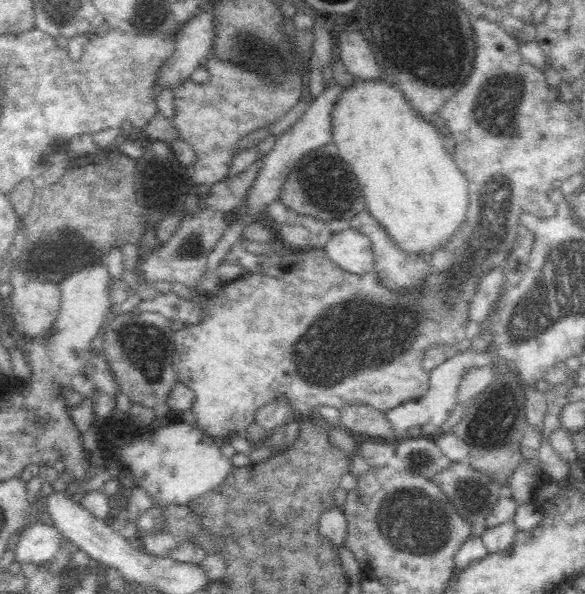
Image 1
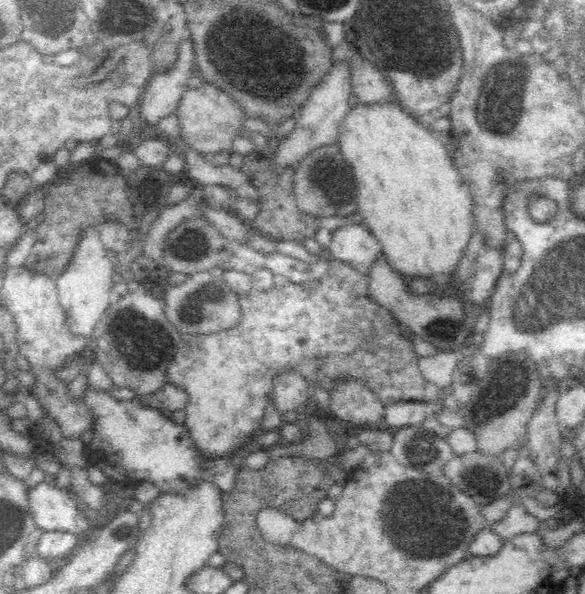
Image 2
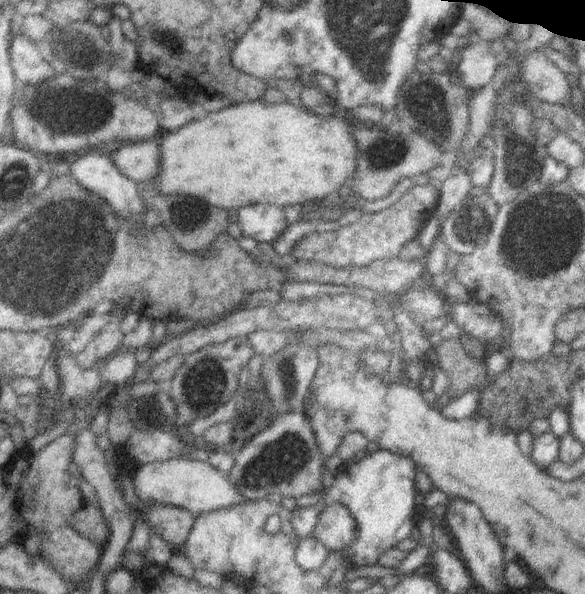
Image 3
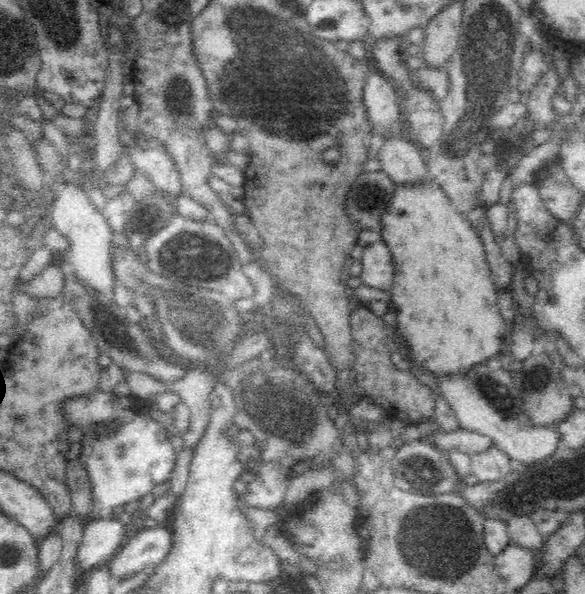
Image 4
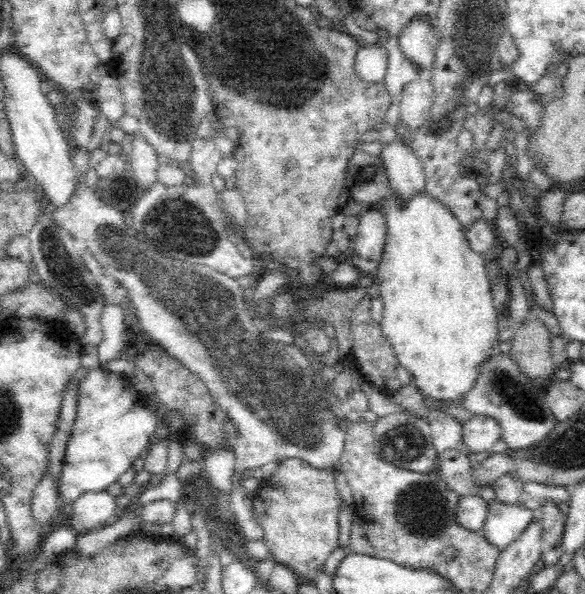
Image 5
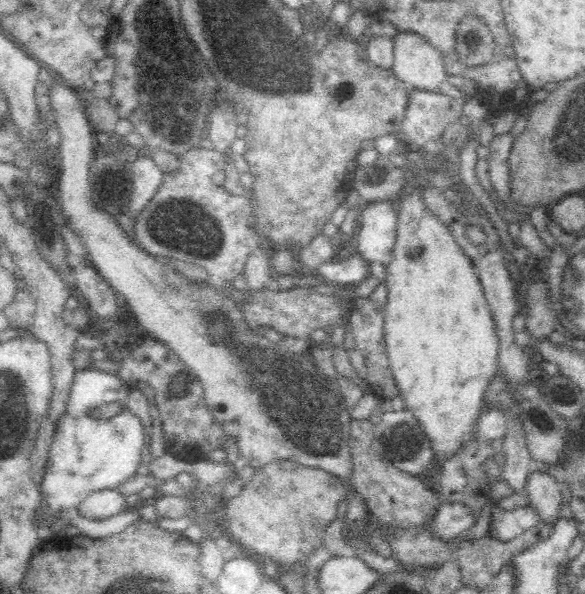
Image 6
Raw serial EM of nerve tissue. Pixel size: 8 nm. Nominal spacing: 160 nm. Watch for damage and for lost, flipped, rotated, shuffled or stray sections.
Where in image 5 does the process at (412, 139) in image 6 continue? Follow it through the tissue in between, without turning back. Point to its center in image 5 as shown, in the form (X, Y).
(415, 104)

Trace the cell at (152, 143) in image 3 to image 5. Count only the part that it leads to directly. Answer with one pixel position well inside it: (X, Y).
(439, 312)

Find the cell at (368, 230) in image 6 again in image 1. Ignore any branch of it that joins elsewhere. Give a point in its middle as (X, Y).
(352, 252)

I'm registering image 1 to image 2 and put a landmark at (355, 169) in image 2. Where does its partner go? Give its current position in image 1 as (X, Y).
(357, 170)

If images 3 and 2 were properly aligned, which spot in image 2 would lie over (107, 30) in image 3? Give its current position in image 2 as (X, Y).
(492, 40)

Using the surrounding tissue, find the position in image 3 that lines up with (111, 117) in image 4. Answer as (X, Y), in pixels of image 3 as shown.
(41, 428)

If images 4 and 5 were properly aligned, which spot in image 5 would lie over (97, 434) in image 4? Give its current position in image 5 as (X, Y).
(82, 409)

